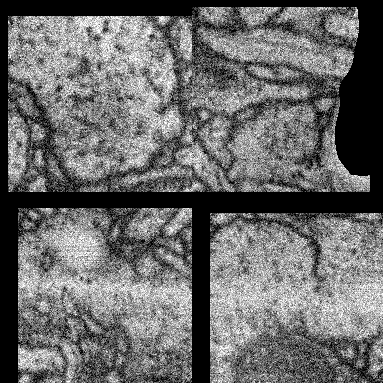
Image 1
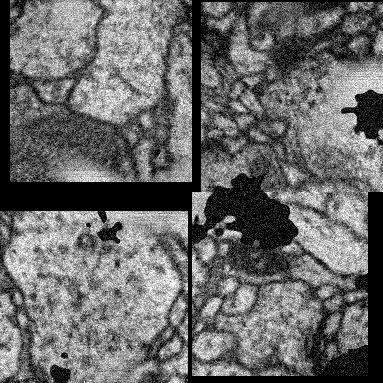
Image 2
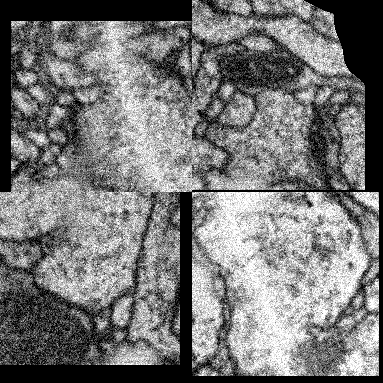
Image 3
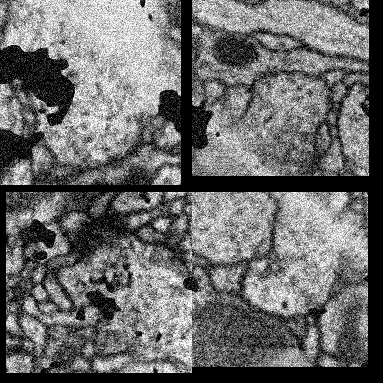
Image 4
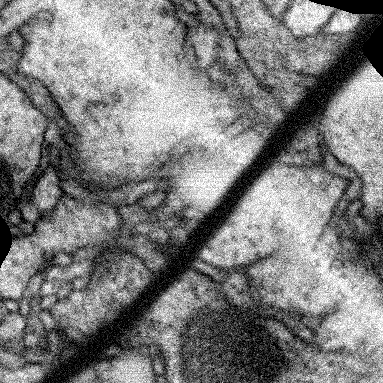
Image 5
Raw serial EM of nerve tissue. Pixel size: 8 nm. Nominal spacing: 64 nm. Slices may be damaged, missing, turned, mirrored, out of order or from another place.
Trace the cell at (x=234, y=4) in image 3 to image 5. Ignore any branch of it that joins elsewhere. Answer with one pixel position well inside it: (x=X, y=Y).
(x=308, y=15)

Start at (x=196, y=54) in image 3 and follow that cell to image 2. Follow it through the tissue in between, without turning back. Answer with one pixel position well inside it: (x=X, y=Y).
(x=207, y=248)

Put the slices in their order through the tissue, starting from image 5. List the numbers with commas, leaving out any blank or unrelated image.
5, 1, 4, 2, 3

